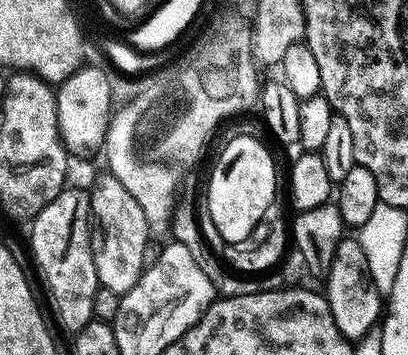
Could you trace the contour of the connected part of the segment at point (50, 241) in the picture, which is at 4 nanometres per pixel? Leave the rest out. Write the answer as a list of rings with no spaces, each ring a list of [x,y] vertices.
[[[65,188],[30,222],[32,254],[36,257],[36,266],[40,269],[41,276],[44,277],[52,314],[62,329],[72,330],[71,332],[79,332],[87,322],[93,321],[94,292],[101,286],[94,272],[91,212],[92,203],[87,189]]]

